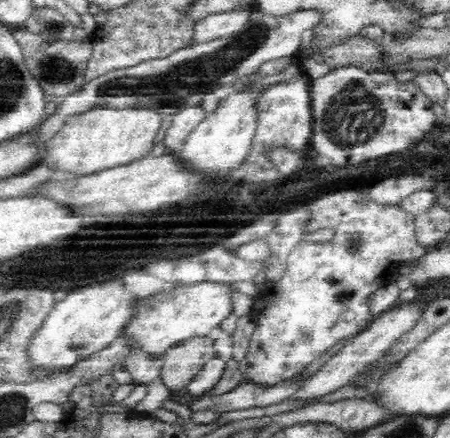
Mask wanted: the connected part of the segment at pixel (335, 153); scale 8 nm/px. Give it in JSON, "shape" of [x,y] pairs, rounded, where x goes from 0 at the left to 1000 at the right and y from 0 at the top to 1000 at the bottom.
{"shape":[[[791,146],[742,153],[707,178],[689,178],[684,205],[696,283],[687,324],[702,345],[731,358],[744,377],[796,374],[922,338],[964,288],[964,253],[958,244],[962,228],[924,199],[916,199],[916,189],[887,189],[862,164],[816,162]]]}

